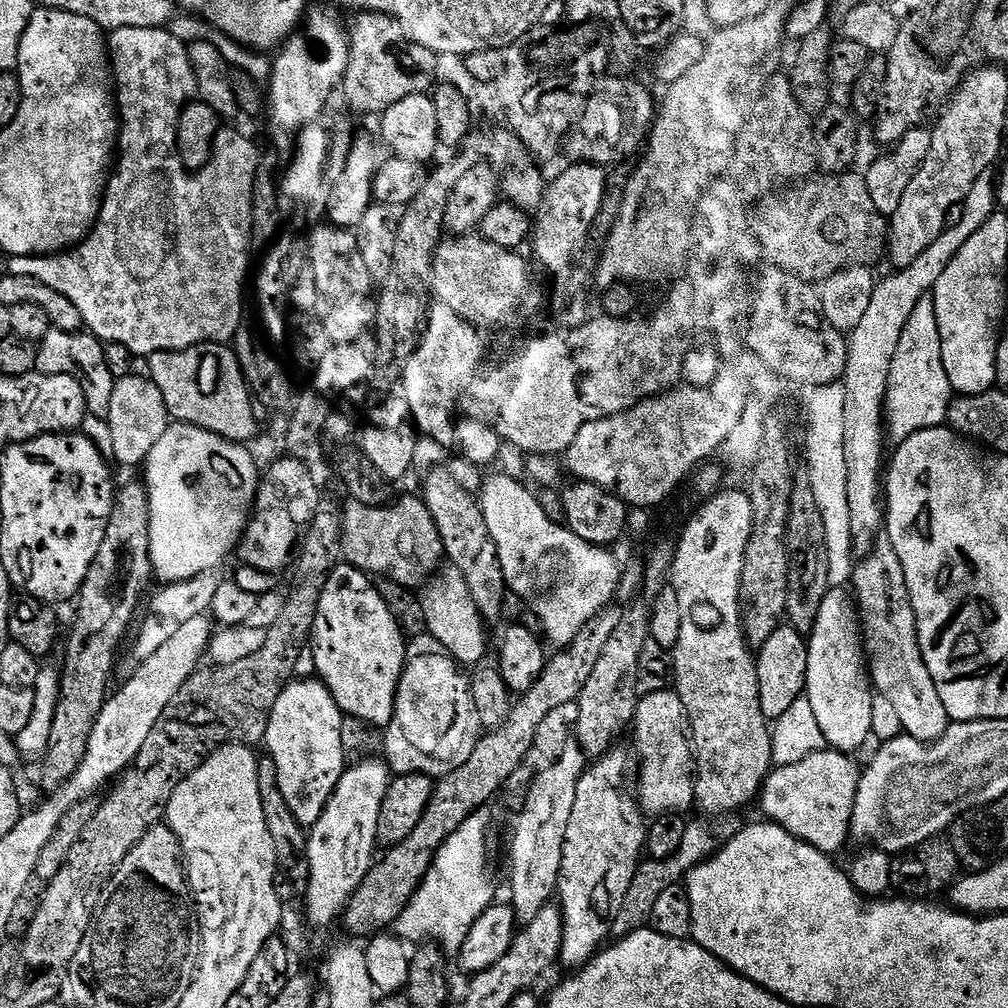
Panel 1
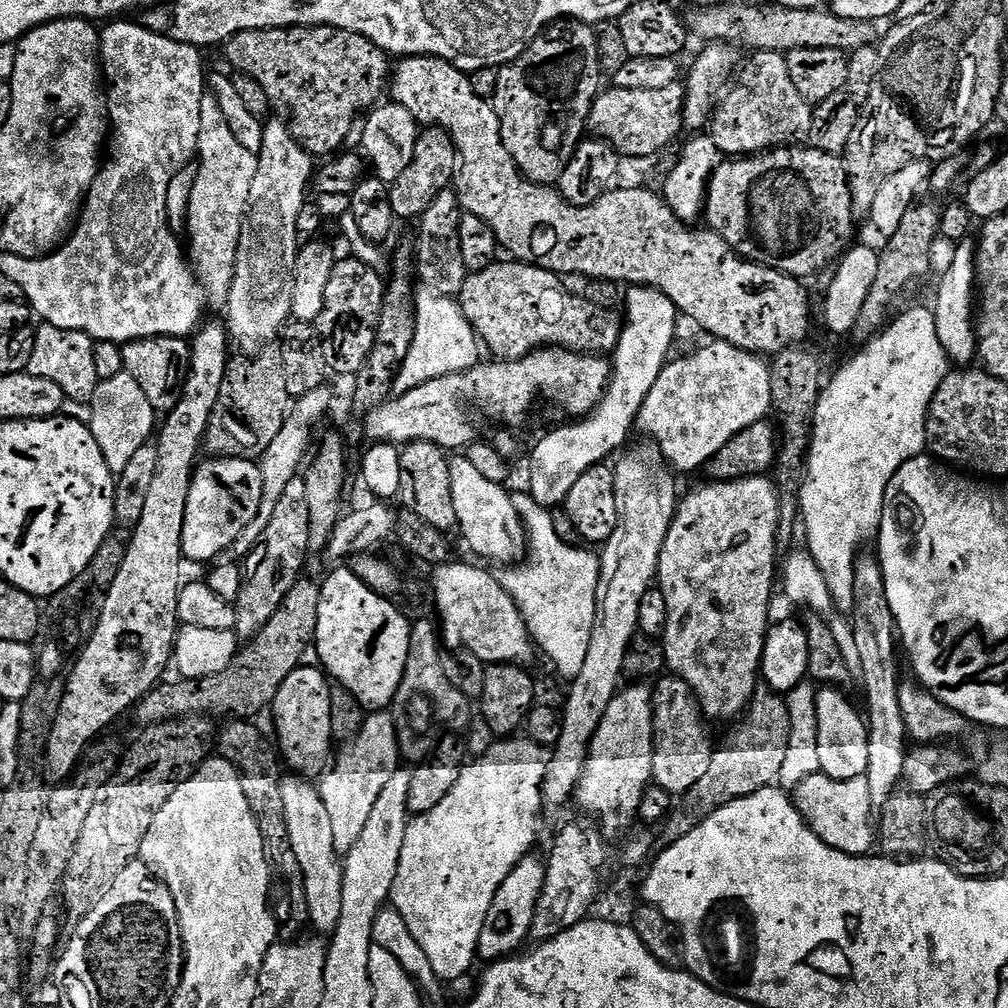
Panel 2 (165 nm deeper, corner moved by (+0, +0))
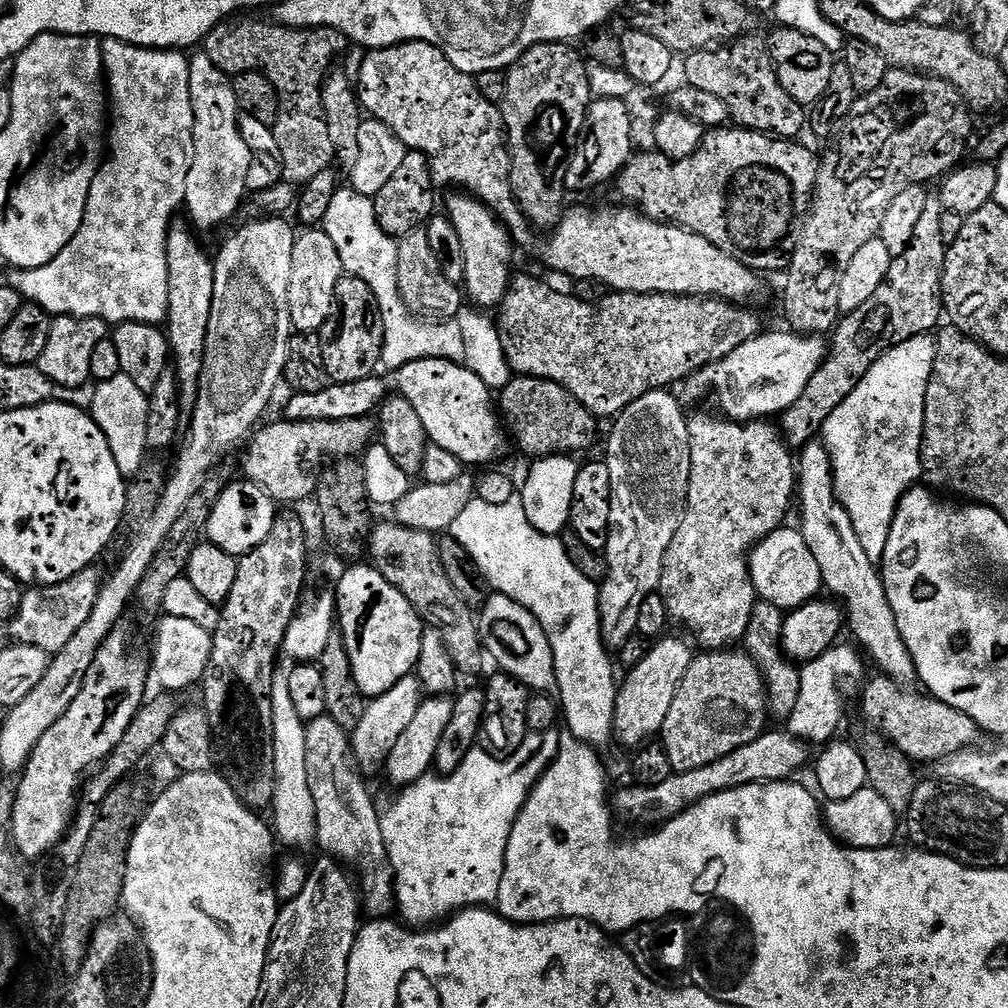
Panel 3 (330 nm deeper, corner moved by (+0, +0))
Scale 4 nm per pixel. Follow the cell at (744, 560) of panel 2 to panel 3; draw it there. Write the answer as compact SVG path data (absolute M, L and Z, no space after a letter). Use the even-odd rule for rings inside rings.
M700 412L697 416L694 416L694 414L688 416L688 433L690 434L690 490L688 491L688 505L684 508L684 517L680 520L678 530L666 550L664 569L660 575L660 586L658 589L665 606L668 608L669 617L675 623L677 620L678 623L684 624L685 630L689 632L687 635L693 641L696 639L701 644L699 647L704 650L728 650L743 641L748 629L750 614L758 602L756 591L752 585L752 579L748 576L747 559L750 555L750 550L755 548L758 541L764 540L773 530L785 523L784 515L787 514L788 507L791 504L793 507L794 493L798 488L798 468L794 463L793 453L788 445L784 443L781 433L773 425L773 429L768 425L771 423L765 422L760 418L751 422L741 422L721 418L719 415L716 416L711 416L708 412Z

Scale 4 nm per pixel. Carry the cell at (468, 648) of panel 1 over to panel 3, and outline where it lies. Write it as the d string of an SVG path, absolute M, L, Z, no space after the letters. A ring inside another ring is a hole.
M491 593L481 605L477 624L487 655L498 662L497 667L522 681L531 691L557 695L557 674L554 670L553 650L541 623L520 603L508 595Z

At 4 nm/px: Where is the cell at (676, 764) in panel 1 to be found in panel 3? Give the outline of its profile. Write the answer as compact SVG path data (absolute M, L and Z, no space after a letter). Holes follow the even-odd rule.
M704 650L693 655L690 666L674 694L670 714L666 714L662 729L662 743L670 758L672 771L698 770L710 762L718 762L718 758L726 758L726 754L738 750L738 746L754 742L754 738L758 738L761 732L765 731L764 716L766 717L764 679L747 651Z

